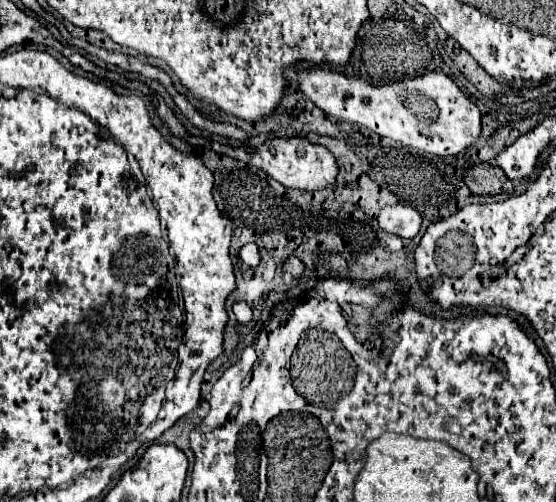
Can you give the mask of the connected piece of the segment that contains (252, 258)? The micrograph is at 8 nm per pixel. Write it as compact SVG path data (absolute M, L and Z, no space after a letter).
M247 244L239 250L239 256L245 264L249 264L251 268L257 268L261 264L261 254L259 254L259 246L257 244Z

